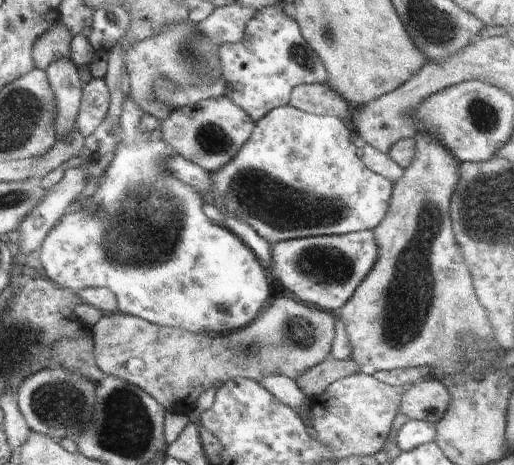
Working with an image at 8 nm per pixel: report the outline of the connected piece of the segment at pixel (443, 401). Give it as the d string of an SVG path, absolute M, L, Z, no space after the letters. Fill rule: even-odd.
M427 378L402 391L399 412L410 420L436 425L451 404L450 392L437 379Z

